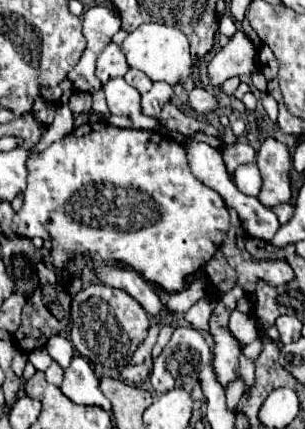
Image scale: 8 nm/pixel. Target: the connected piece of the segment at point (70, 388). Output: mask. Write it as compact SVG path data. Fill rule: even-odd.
M81 355L73 357L71 365L65 369L61 391L73 403L99 405L111 413L111 403L99 391L99 379L95 377L91 363L87 359L83 359Z

